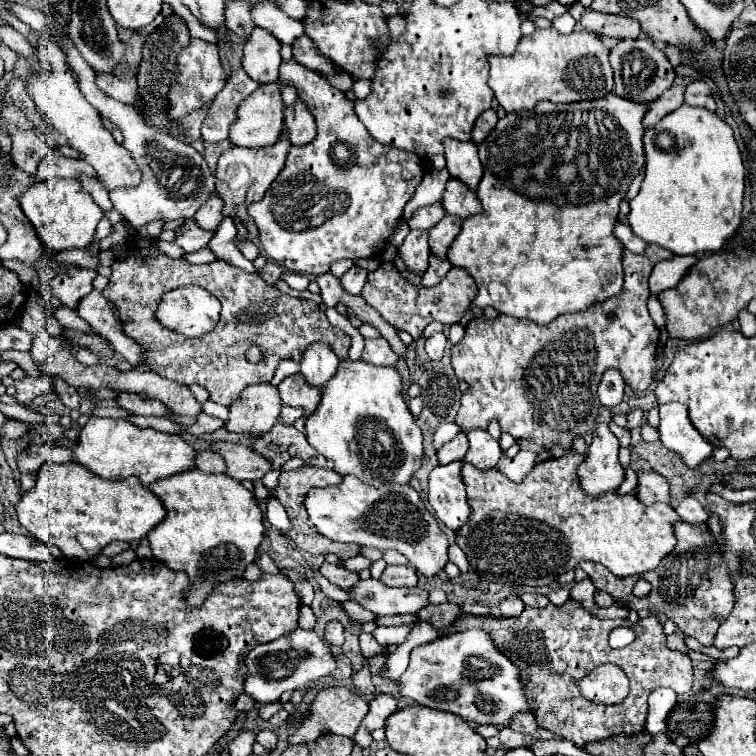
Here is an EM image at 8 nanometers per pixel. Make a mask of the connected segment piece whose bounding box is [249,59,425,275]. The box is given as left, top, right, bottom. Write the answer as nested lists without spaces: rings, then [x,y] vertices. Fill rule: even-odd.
[[[289,59],[281,65],[279,81],[291,83],[297,89],[297,95],[317,119],[317,137],[305,147],[290,147],[283,171],[271,183],[265,197],[249,207],[249,215],[259,229],[263,253],[277,259],[289,271],[305,275],[327,273],[329,265],[337,259],[377,257],[387,239],[393,235],[405,203],[413,197],[417,185],[421,183],[425,167],[415,153],[387,147],[371,139],[365,125],[353,111],[353,101],[349,101],[343,91],[331,87],[319,73],[299,65],[295,59]]]

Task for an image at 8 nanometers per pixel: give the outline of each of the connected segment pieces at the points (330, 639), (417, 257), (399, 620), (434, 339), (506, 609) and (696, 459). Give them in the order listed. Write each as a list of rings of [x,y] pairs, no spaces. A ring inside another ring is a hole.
[[[331,621],[331,623],[327,623],[327,627],[325,627],[325,641],[327,641],[329,645],[341,647],[341,645],[343,645],[343,633],[345,633],[343,625],[341,625],[339,621]]]
[[[411,231],[399,247],[399,257],[403,259],[405,267],[415,275],[423,275],[427,271],[429,255],[431,251],[427,245],[427,231]]]
[[[391,615],[391,617],[377,617],[379,625],[411,625],[419,621],[417,615]]]
[[[433,333],[431,337],[427,337],[427,339],[425,339],[425,351],[427,351],[429,359],[439,361],[441,355],[443,355],[445,343],[447,343],[447,337],[445,337],[443,333]]]
[[[509,597],[499,603],[499,611],[503,617],[519,617],[523,613],[523,609],[525,609],[525,605],[519,597]]]
[[[681,403],[659,405],[661,423],[657,427],[663,447],[675,451],[689,469],[699,469],[713,455],[713,445],[699,437],[687,417],[687,407]]]

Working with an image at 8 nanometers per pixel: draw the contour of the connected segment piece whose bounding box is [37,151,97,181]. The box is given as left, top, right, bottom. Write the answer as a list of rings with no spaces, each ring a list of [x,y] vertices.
[[[57,151],[49,153],[47,157],[41,159],[39,163],[39,173],[37,179],[47,181],[51,177],[81,177],[81,175],[89,175],[95,177],[95,169],[83,161],[75,161],[71,157],[65,157]]]

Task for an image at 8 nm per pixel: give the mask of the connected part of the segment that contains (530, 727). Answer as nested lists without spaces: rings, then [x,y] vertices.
[[[517,715],[511,723],[511,729],[517,733],[535,733],[537,729],[541,729],[535,721],[533,715]]]

